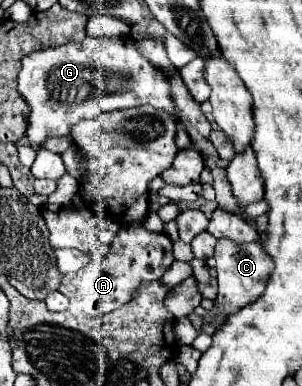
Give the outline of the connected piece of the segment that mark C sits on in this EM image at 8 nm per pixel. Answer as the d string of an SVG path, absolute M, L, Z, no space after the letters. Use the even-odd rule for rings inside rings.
M218 241L216 245L216 269L218 269L218 297L214 301L214 309L208 311L202 317L202 331L212 335L216 333L216 325L214 319L218 315L234 315L238 313L242 307L254 303L258 297L262 297L264 285L270 277L270 271L274 269L274 263L270 261L270 257L266 257L262 253L262 245L260 243L234 243L234 241Z

